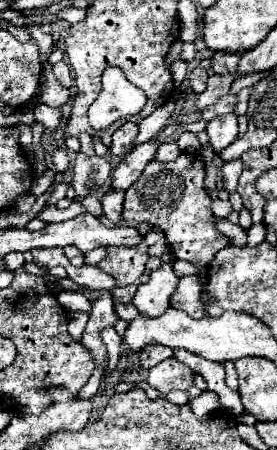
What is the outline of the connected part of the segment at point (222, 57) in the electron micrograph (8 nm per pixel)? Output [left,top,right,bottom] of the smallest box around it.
[212,50,240,76]

